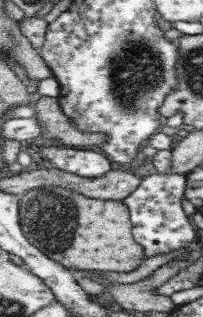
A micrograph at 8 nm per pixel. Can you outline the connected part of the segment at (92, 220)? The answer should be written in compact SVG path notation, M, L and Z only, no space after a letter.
M56 186L31 189L18 198L18 221L28 243L65 268L126 273L145 258L142 246L131 236L128 210L121 201L88 199Z

